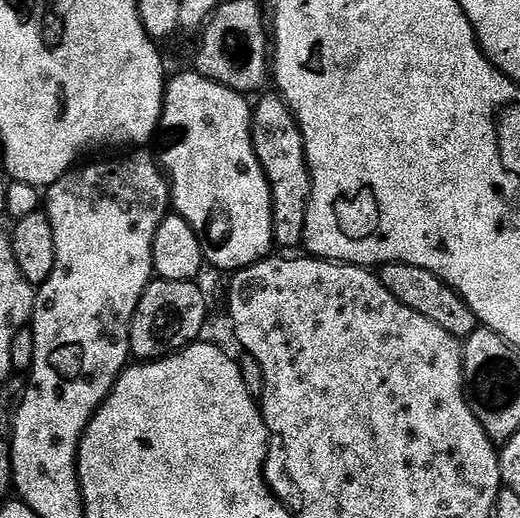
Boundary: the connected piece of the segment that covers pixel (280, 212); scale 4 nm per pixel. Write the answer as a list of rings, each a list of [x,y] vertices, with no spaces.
[[[265,93],[260,103],[255,103],[252,111],[252,143],[256,148],[258,160],[268,174],[268,183],[272,189],[272,207],[274,208],[275,245],[281,251],[292,252],[304,241],[306,212],[312,198],[312,177],[308,171],[304,137],[296,117],[288,103],[279,93]]]

